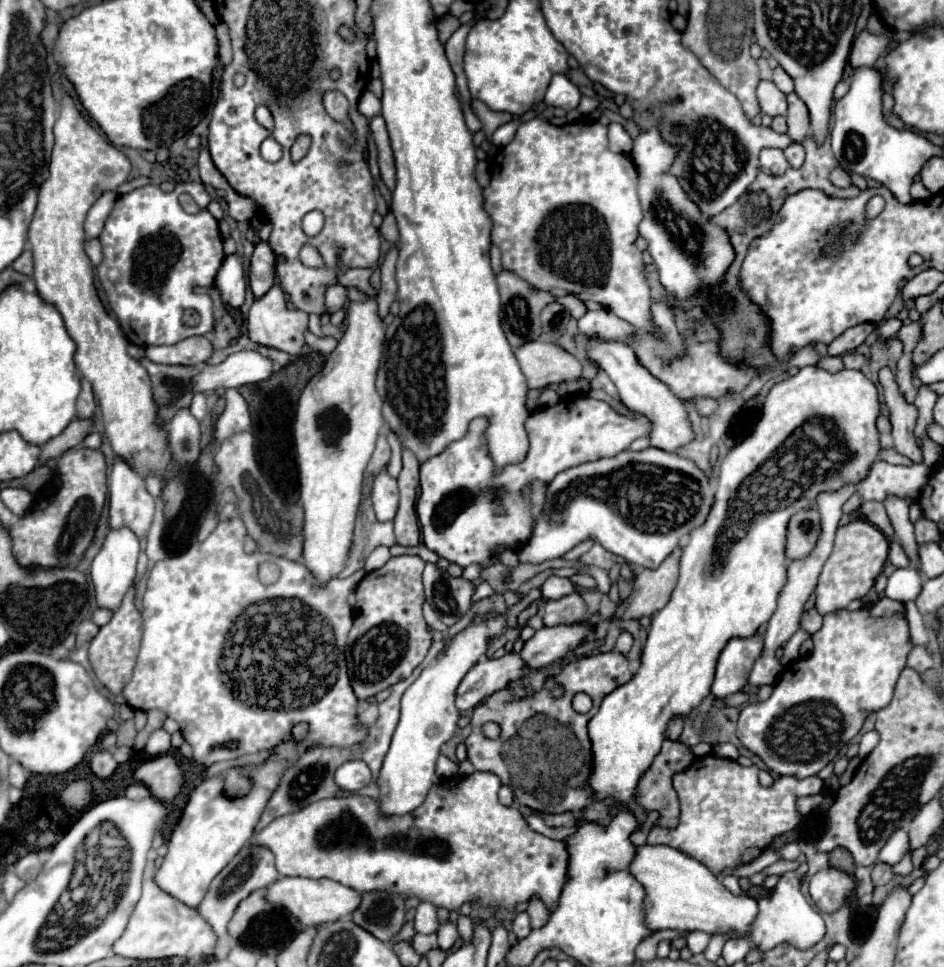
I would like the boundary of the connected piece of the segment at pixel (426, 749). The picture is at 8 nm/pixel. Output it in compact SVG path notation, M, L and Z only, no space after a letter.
M507 614L489 616L483 622L471 624L465 632L457 634L439 656L439 660L433 666L425 668L423 674L405 692L401 700L401 720L397 724L391 748L383 760L383 768L377 780L379 786L385 786L385 794L379 798L383 814L413 812L425 800L433 782L437 782L435 762L439 756L439 748L453 736L459 720L459 710L455 708L457 684L463 680L473 664L485 658L487 644L509 628L505 618Z

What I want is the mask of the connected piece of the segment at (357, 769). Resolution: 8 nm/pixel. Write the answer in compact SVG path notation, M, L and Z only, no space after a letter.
M353 760L353 762L345 762L337 772L335 772L335 782L339 784L339 788L349 790L349 792L359 792L361 788L365 788L371 782L371 770L365 762L361 760Z

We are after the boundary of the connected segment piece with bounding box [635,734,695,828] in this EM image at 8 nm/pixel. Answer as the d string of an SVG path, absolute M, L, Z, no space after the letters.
M667 734L663 736L663 746L661 746L661 752L655 756L653 764L647 768L647 772L641 774L639 778L639 784L637 784L637 790L635 790L635 802L639 806L643 806L643 810L647 814L651 812L657 812L659 818L655 822L655 826L661 826L661 828L675 828L677 822L679 822L679 800L677 800L677 792L673 790L673 784L671 784L671 776L677 772L677 770L685 770L691 760L693 760L693 752L687 744L679 742L679 740L671 740Z

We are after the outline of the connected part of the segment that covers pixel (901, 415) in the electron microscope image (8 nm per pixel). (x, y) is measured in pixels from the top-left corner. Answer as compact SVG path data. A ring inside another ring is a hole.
M883 368L879 372L879 382L883 386L883 396L885 396L885 404L889 406L889 420L893 424L893 448L899 452L899 454L905 454L909 456L911 460L915 462L921 462L923 456L921 456L921 450L915 442L915 436L913 436L913 428L917 424L917 408L915 404L909 404L899 386L897 386L897 380L895 380L895 374L891 368Z

